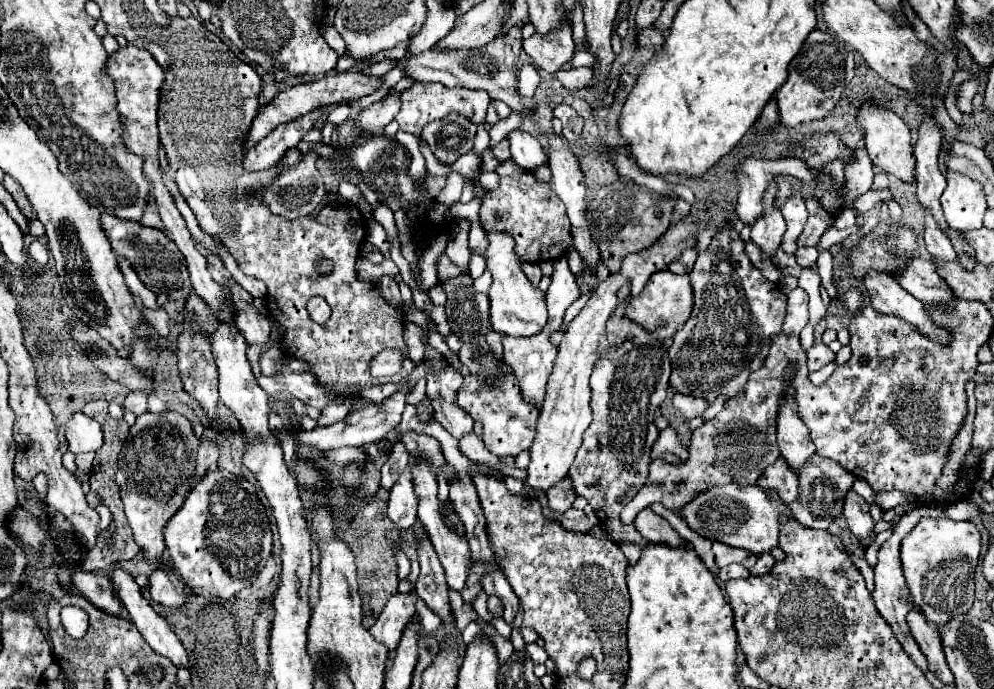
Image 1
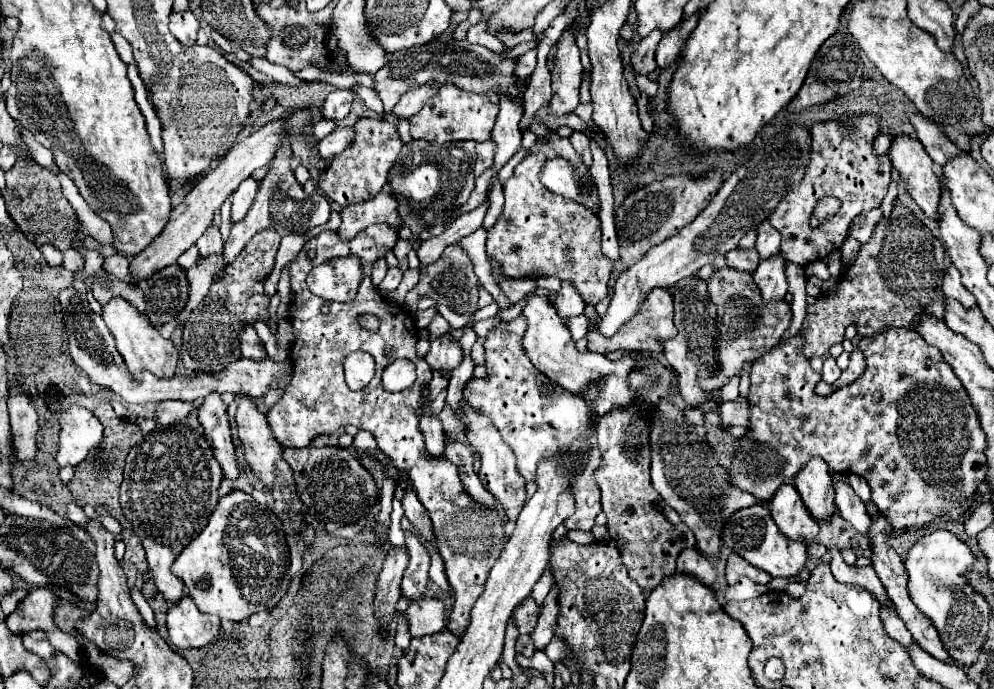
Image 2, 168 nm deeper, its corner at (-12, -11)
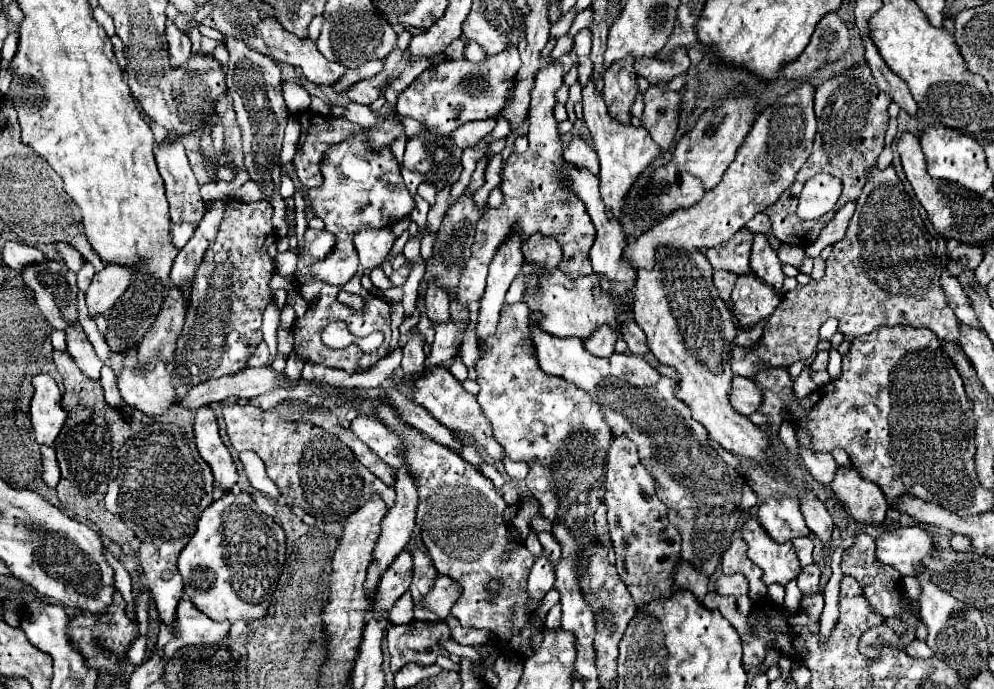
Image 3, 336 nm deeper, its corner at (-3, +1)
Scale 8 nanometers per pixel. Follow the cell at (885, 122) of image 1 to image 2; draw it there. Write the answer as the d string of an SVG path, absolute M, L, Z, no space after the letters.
M896 137L888 155L892 159L892 167L900 171L900 177L912 199L930 219L938 221L938 203L942 187L932 159L924 155L924 147L920 147L916 139Z

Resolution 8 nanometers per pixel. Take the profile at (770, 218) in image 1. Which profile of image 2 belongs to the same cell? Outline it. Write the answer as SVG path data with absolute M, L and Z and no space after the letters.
M782 255L760 261L760 267L756 269L756 273L752 277L760 289L762 301L778 301L778 299L784 299L784 295L788 293L784 263L786 263L786 259Z

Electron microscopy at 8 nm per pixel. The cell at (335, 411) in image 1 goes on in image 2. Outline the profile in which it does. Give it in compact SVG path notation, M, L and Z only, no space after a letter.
M358 431L358 435L354 437L354 445L362 451L376 451L378 449L374 435L368 431Z

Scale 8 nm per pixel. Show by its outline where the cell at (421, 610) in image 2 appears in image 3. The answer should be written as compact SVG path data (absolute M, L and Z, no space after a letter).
M437 577L431 591L427 595L423 595L423 599L419 603L415 603L415 607L427 607L435 615L439 615L439 619L447 619L451 605L459 597L459 591L461 591L459 585L455 581L451 581L449 577Z

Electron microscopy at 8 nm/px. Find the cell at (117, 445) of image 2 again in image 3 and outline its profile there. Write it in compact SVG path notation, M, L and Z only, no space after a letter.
M55 351L53 359L57 365L57 371L63 377L63 385L65 385L63 407L67 411L71 411L67 425L63 427L61 435L55 441L57 461L61 467L61 481L57 485L59 501L65 509L73 511L77 517L95 523L97 529L101 531L101 535L107 537L109 541L113 541L117 545L131 543L135 539L135 533L127 529L127 525L123 523L121 517L109 513L103 503L107 483L111 479L115 479L117 451L133 435L131 423L129 423L129 419L123 417L123 413L119 409L113 409L105 401L101 383L91 383L83 375L83 371L79 371L79 367L75 367L75 361L71 359L71 355Z

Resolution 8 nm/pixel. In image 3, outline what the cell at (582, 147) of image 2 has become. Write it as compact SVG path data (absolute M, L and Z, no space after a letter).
M571 137L571 141L565 145L565 151L563 151L563 157L565 161L569 163L575 163L575 165L585 165L591 173L599 173L599 159L593 151L591 145L587 145L581 137Z

